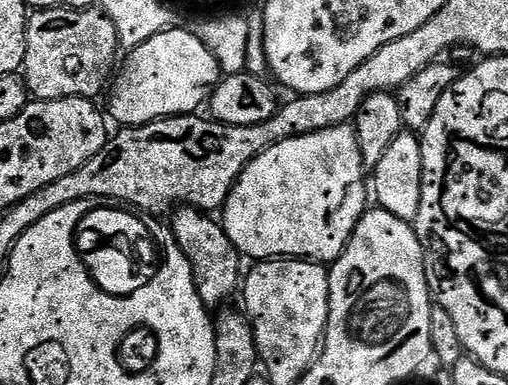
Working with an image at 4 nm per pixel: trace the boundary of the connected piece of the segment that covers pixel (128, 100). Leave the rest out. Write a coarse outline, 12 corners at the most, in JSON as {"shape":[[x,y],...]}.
{"shape":[[193,30],[127,54],[108,115],[138,127],[195,114],[223,78]]}

